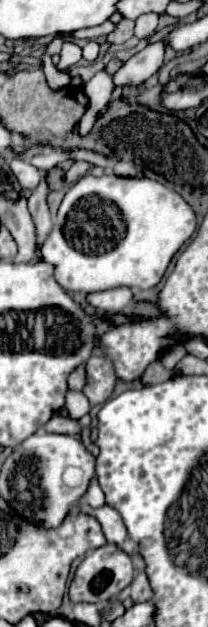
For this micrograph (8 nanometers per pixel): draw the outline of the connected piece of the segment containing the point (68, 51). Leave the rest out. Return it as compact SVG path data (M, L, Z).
M66 42L62 46L62 52L60 52L60 62L57 64L59 70L68 70L70 66L74 66L78 60L82 58L82 50L78 44L74 42Z

